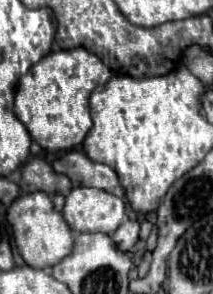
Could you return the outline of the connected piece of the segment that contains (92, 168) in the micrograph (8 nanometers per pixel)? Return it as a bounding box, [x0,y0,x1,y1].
[52,150,126,198]

